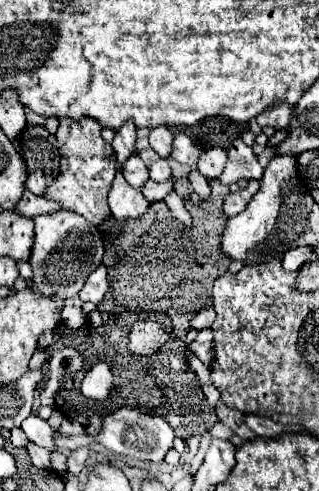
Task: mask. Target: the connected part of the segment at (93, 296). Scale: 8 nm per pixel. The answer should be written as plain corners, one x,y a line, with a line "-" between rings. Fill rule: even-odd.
97,268
89,278
87,278
87,284
83,286
83,290
79,292
79,296
81,296
81,300
83,302
93,302
93,304
97,304
97,302
101,302
101,298
105,296
105,292
107,292
107,270
105,268

